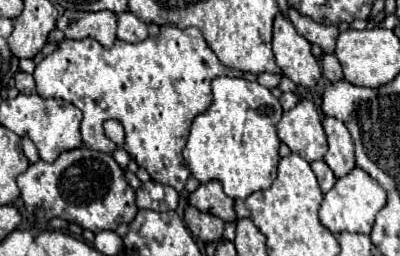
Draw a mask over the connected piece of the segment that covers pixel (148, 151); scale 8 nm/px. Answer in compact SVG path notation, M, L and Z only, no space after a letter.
M162 26L158 36L154 38L150 36L138 44L116 40L112 48L104 48L92 38L80 42L64 40L62 44L58 44L54 52L50 52L40 64L36 64L34 70L36 90L42 98L68 98L74 106L82 110L84 118L80 124L80 132L86 148L100 150L106 154L112 154L116 150L116 144L104 134L102 128L102 124L108 118L114 118L124 126L126 132L124 148L138 162L138 166L146 168L152 178L158 178L162 184L168 184L178 192L184 190L184 184L190 176L190 170L182 158L182 150L188 138L188 128L192 124L192 118L210 106L212 102L210 82L216 76L242 76L242 72L220 64L220 60L210 50L198 28L180 30L176 26Z

